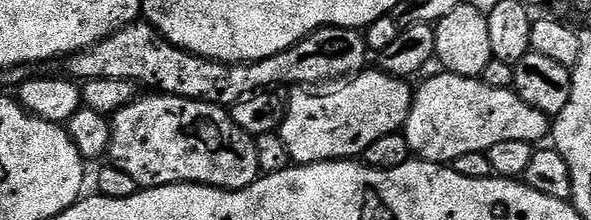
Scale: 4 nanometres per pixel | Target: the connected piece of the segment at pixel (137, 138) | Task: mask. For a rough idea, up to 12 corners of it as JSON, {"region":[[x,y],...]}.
{"region":[[146,93],[112,115],[108,159],[142,189],[260,178],[227,108]]}

